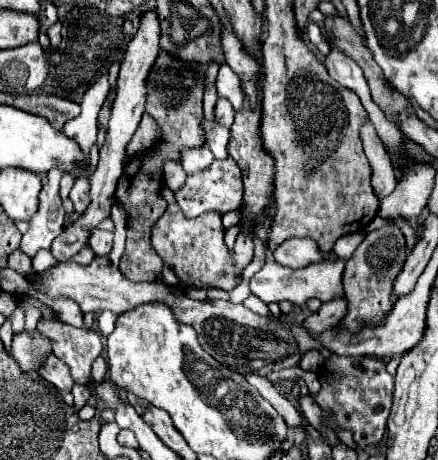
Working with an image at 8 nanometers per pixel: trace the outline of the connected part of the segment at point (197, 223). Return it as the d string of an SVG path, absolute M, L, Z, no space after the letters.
M169 204L163 216L151 228L151 244L155 252L167 262L177 278L195 288L235 288L235 274L241 272L253 260L253 241L246 232L241 231L234 243L233 256L227 252L223 242L223 224L219 214L201 214L197 218L185 218L177 204Z

